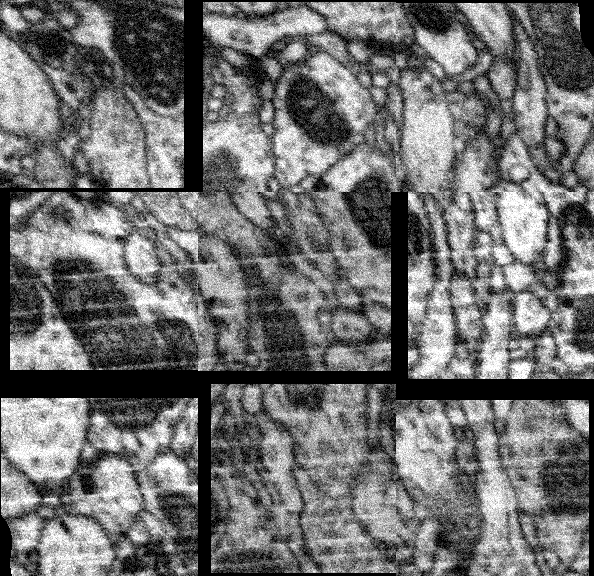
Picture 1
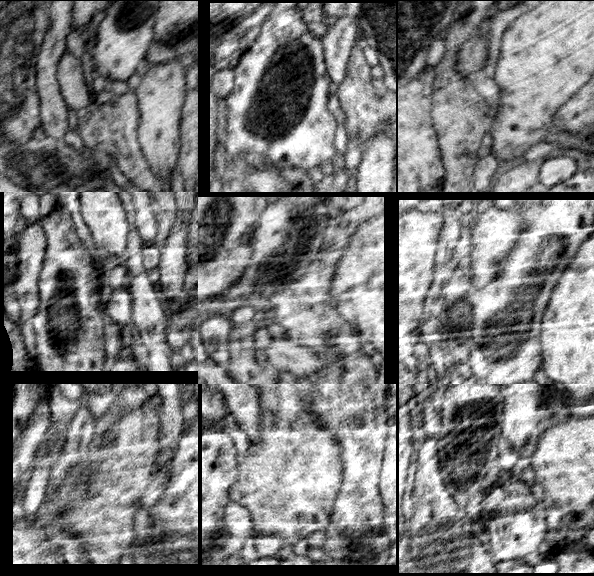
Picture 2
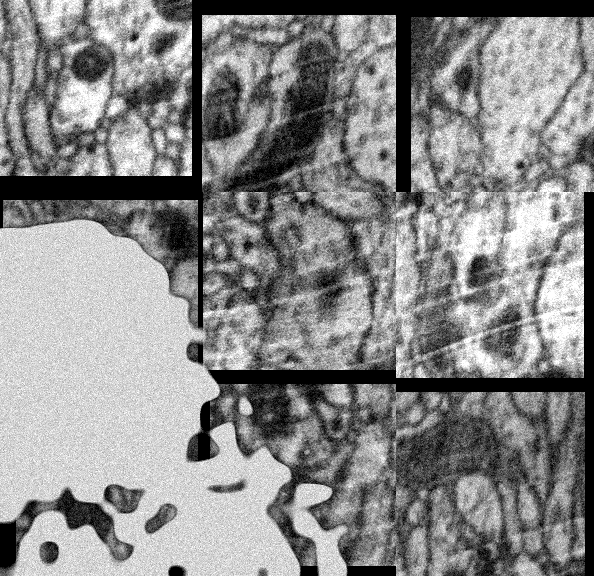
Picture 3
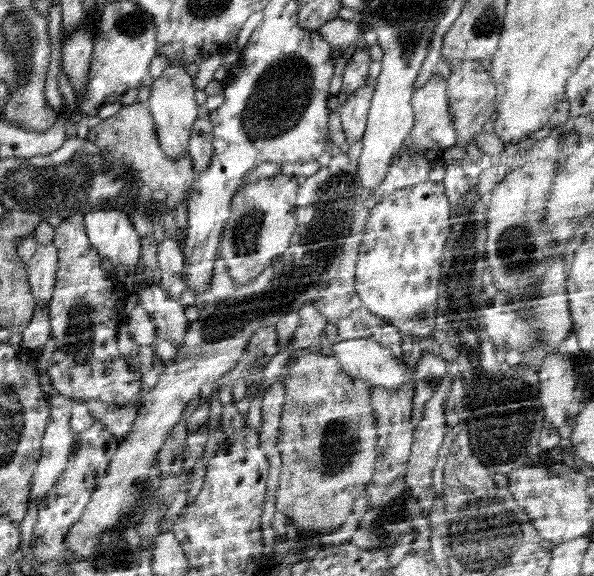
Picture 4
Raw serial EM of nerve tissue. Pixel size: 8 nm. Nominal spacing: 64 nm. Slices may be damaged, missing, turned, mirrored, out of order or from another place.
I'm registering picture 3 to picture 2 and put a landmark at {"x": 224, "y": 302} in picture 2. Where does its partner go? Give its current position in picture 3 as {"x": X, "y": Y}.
{"x": 256, "y": 182}

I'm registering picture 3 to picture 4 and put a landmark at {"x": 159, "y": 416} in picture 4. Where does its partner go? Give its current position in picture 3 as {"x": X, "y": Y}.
{"x": 365, "y": 474}

